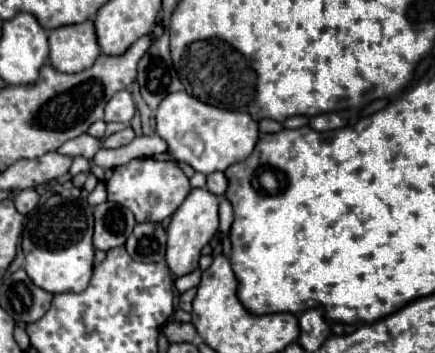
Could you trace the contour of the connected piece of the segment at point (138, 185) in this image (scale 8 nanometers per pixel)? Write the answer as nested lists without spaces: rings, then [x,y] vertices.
[[[135,158],[127,164],[113,168],[113,174],[105,186],[109,202],[117,202],[129,208],[135,214],[137,222],[155,222],[155,224],[163,222],[165,218],[171,218],[191,190],[189,178],[185,176],[185,172],[179,168],[177,162],[157,158]]]

